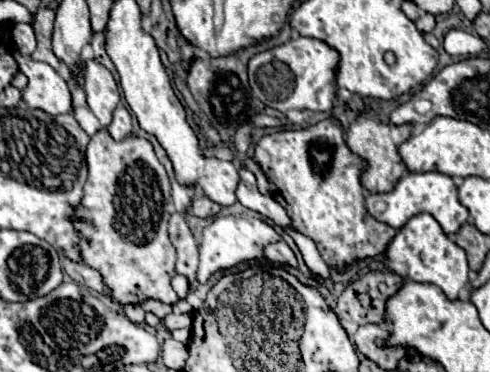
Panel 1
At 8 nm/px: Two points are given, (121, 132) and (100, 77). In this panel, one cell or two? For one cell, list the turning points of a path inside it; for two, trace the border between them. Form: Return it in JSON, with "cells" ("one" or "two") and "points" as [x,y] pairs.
{"cells":"two","points":[[107,128],[109,126],[109,123],[112,122],[113,111],[118,107],[118,104],[121,104],[123,101]]}

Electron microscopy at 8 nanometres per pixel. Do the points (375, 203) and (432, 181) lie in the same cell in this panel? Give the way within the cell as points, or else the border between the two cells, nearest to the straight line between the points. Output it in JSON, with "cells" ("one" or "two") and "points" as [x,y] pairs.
{"cells":"one","points":[[391,198],[403,184],[412,186],[423,182]]}

